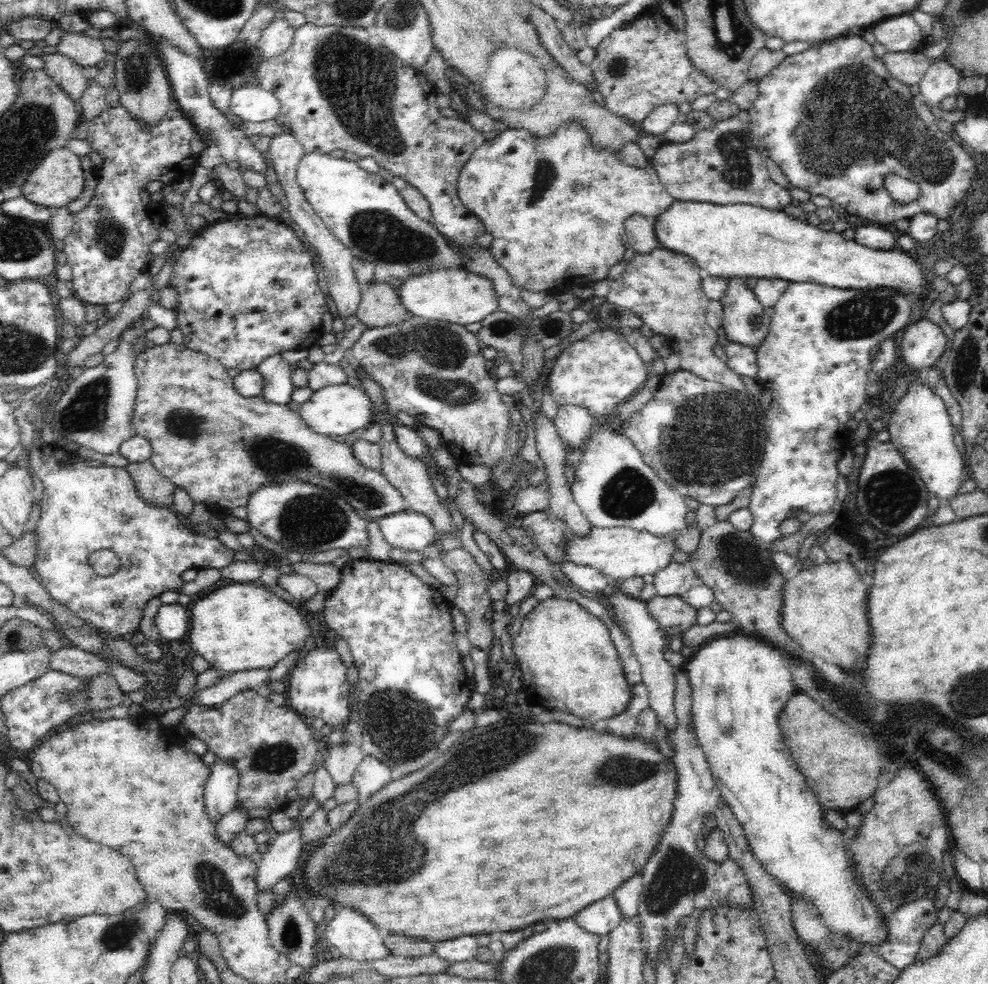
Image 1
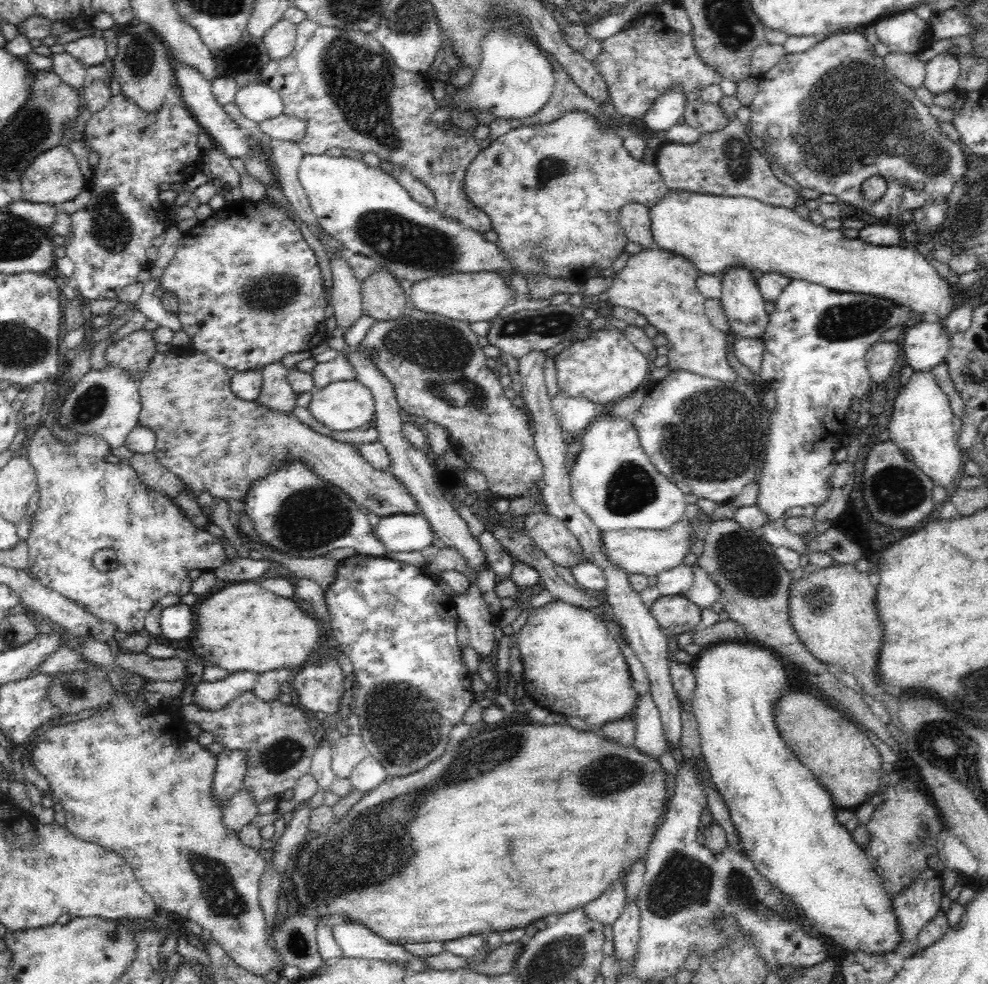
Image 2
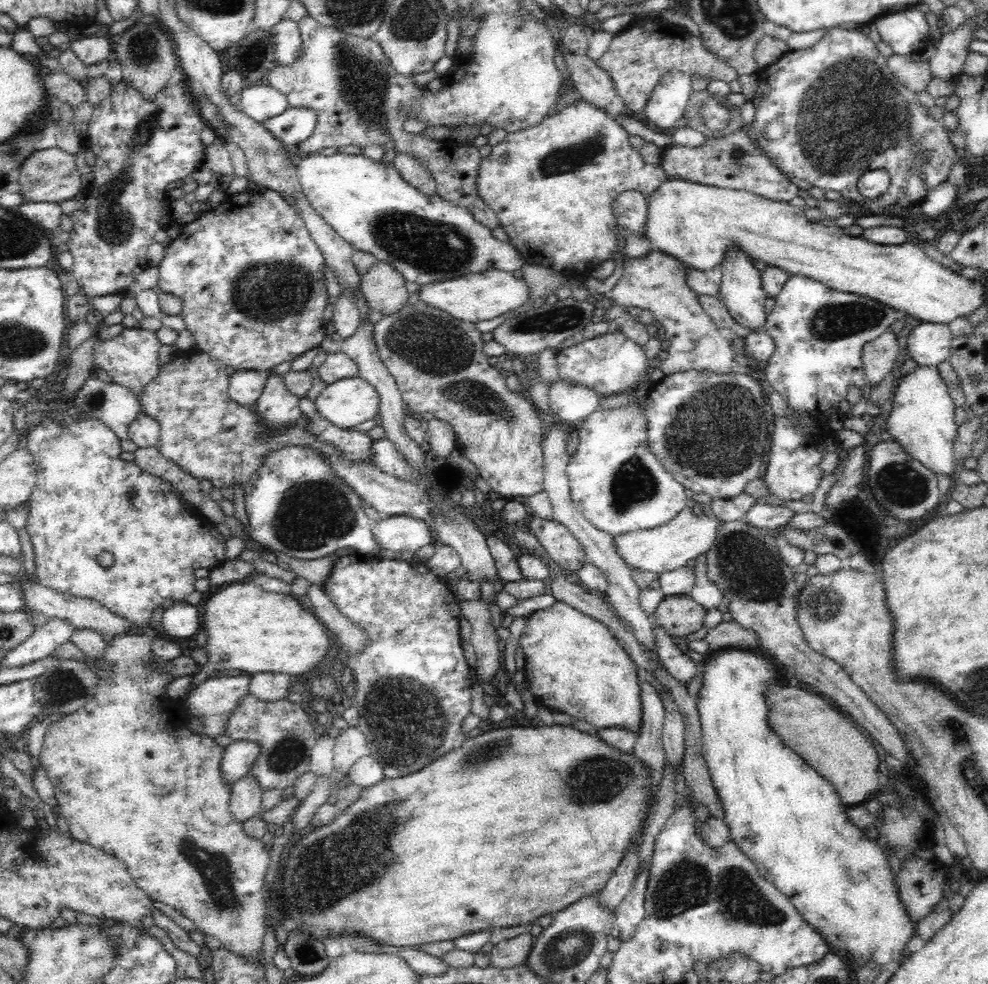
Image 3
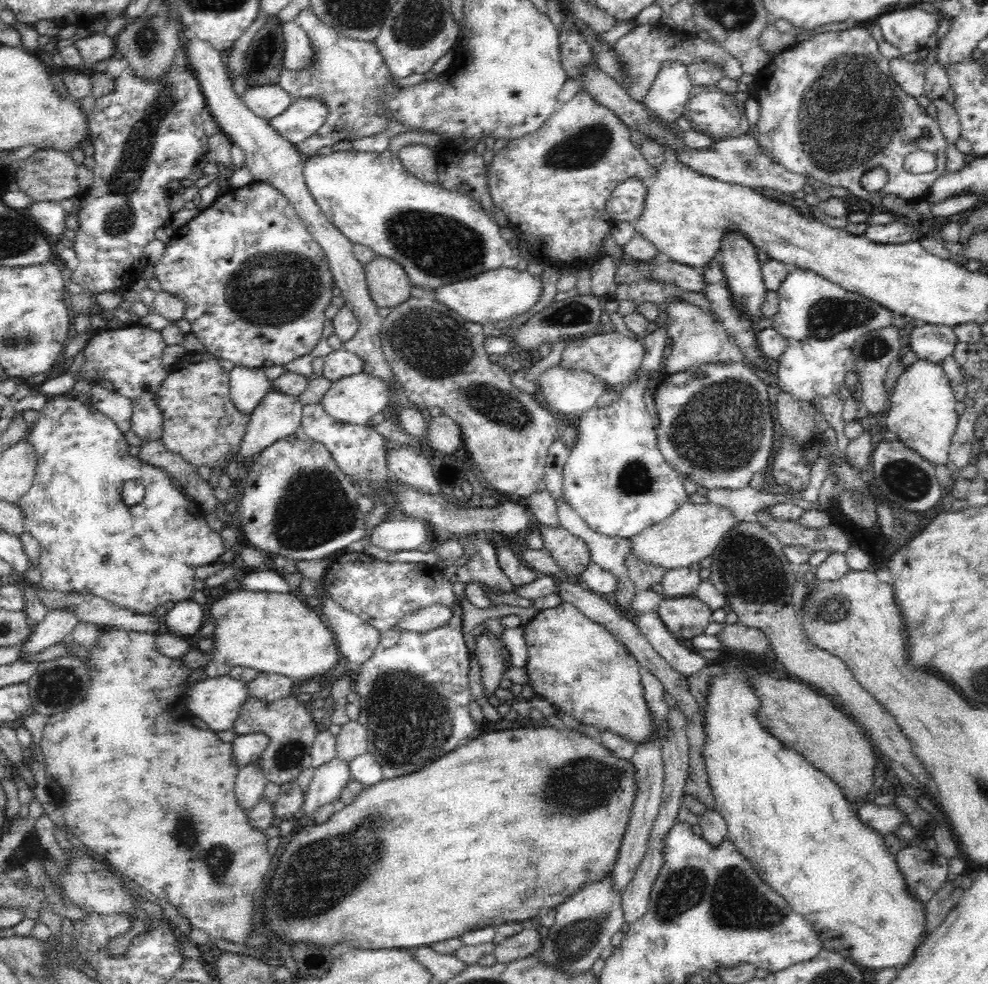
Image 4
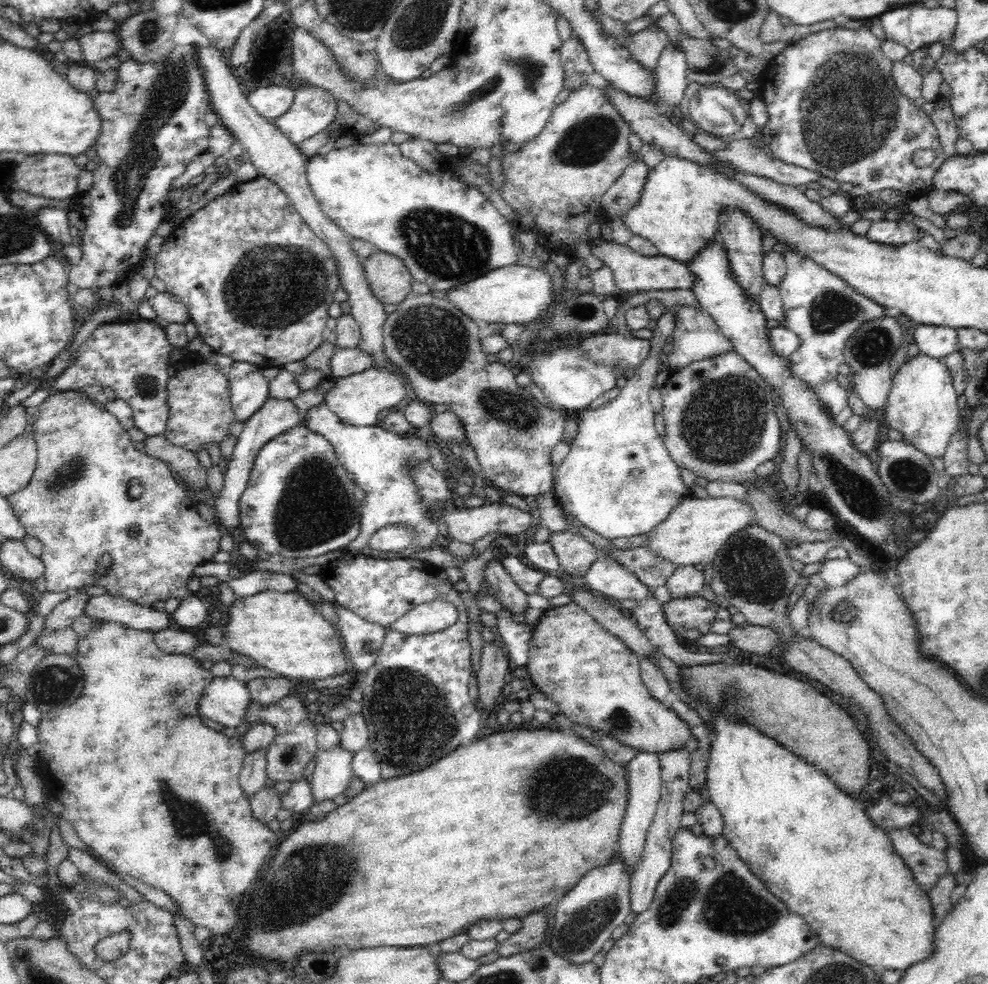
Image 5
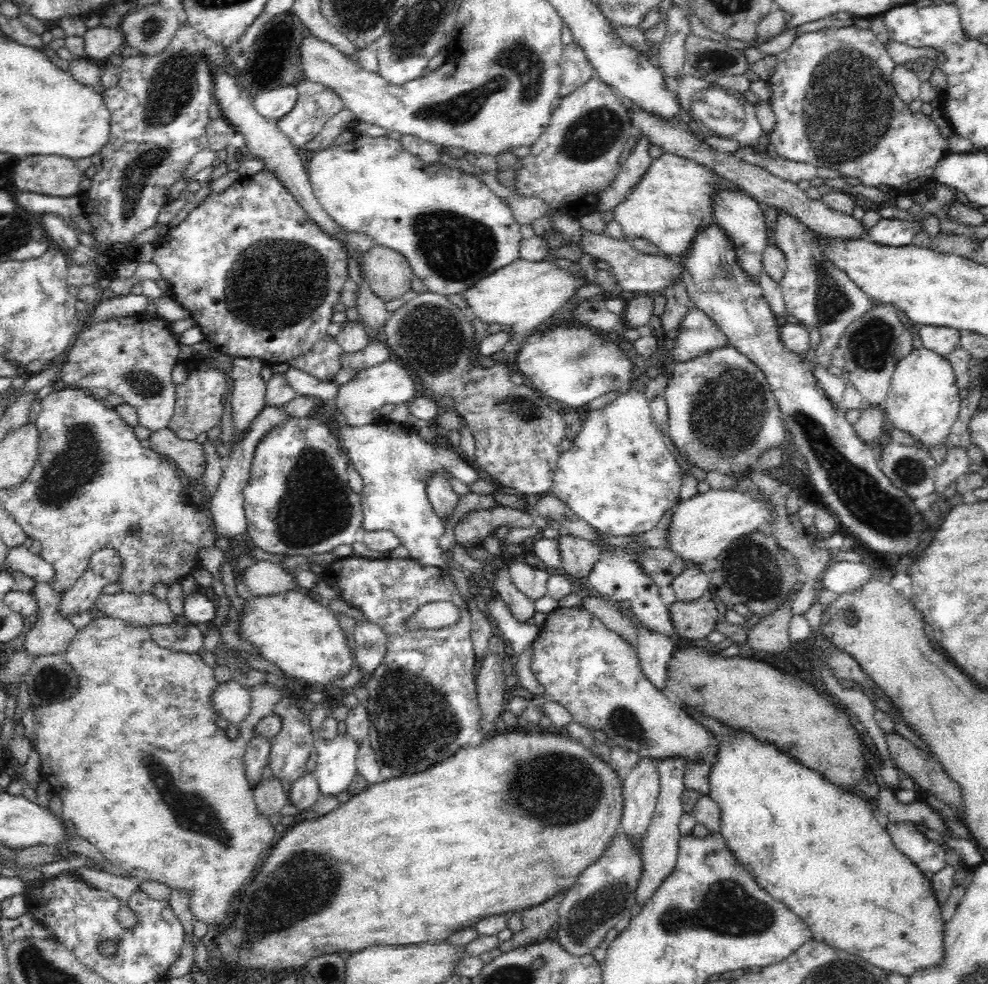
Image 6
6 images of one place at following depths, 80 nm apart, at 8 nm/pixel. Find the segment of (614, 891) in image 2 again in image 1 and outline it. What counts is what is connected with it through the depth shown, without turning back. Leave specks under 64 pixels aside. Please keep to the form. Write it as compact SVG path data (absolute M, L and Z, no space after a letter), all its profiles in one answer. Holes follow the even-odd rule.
M614 894L590 904L575 916L576 925L603 940L608 938L609 933L623 920L618 903L614 901Z

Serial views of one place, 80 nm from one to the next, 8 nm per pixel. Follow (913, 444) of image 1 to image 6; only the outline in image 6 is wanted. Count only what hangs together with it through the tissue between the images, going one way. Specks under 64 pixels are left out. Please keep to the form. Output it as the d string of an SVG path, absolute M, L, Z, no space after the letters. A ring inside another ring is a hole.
M922 347L913 349L896 363L886 398L885 420L888 427L903 430L926 449L932 450L936 446L946 445L950 428L958 418L960 404L952 365L944 356Z

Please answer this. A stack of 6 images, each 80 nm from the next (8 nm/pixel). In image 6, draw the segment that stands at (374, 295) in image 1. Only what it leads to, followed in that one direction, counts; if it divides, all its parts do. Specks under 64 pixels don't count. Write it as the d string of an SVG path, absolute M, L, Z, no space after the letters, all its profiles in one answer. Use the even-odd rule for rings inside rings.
M376 244L359 256L358 261L370 290L386 302L401 298L411 289L412 267L398 251Z

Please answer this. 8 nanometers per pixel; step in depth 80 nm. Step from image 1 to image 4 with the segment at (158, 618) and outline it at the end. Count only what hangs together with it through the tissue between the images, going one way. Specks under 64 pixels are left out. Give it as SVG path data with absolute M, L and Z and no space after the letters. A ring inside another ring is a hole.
M191 598L175 603L173 608L167 610L164 617L164 624L168 632L178 636L192 636L202 628L204 623L202 604L192 601Z

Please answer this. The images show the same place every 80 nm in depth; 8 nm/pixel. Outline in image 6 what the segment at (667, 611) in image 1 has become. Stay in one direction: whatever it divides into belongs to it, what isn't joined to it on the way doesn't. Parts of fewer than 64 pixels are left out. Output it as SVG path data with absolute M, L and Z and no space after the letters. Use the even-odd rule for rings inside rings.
M708 597L693 601L677 600L668 607L676 637L700 640L716 630L720 612L716 608L716 603Z

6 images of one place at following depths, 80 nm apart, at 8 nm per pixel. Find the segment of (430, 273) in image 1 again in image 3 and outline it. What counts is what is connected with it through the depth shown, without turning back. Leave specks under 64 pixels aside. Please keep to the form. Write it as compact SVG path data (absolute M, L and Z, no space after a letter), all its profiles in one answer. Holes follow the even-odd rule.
M496 269L420 285L417 292L420 302L432 308L444 310L444 312L464 322L477 323L482 322L482 320L492 320L508 310L523 310L530 305L529 286L525 279L516 279L512 272Z

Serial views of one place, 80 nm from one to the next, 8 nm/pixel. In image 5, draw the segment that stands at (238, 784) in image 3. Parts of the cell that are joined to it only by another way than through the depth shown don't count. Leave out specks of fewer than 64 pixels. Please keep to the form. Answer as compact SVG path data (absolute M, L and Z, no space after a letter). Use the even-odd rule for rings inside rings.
M266 748L245 752L243 767L239 774L239 783L242 790L248 796L254 796L260 792L266 784L267 772L265 771L267 762L265 759Z

